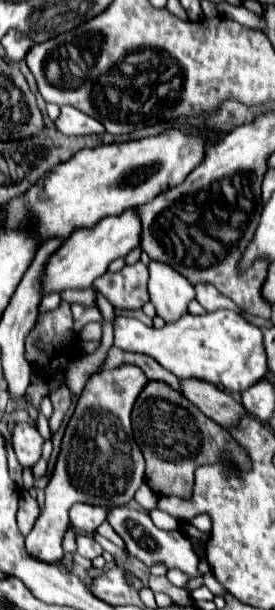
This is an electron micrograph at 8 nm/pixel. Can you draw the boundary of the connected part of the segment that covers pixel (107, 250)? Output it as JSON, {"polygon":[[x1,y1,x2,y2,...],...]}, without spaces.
{"polygon":[[128,208,120,216,108,216,102,218,98,224,90,228,78,228,72,232,72,236,50,256,46,264,46,272,42,278,44,294,50,292,62,292,66,288,90,288,96,278,100,278,108,264,116,258,124,258,132,248,140,246,140,234,142,234,142,224,136,208]]}

